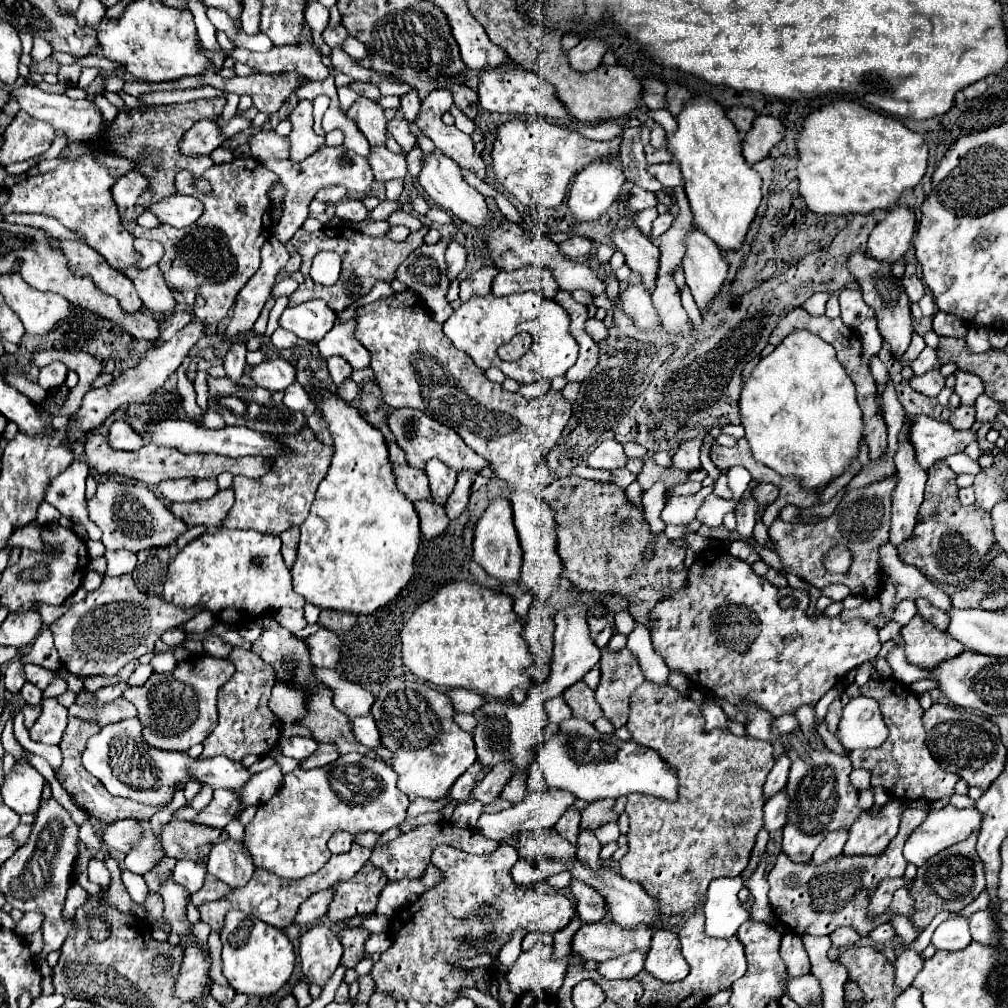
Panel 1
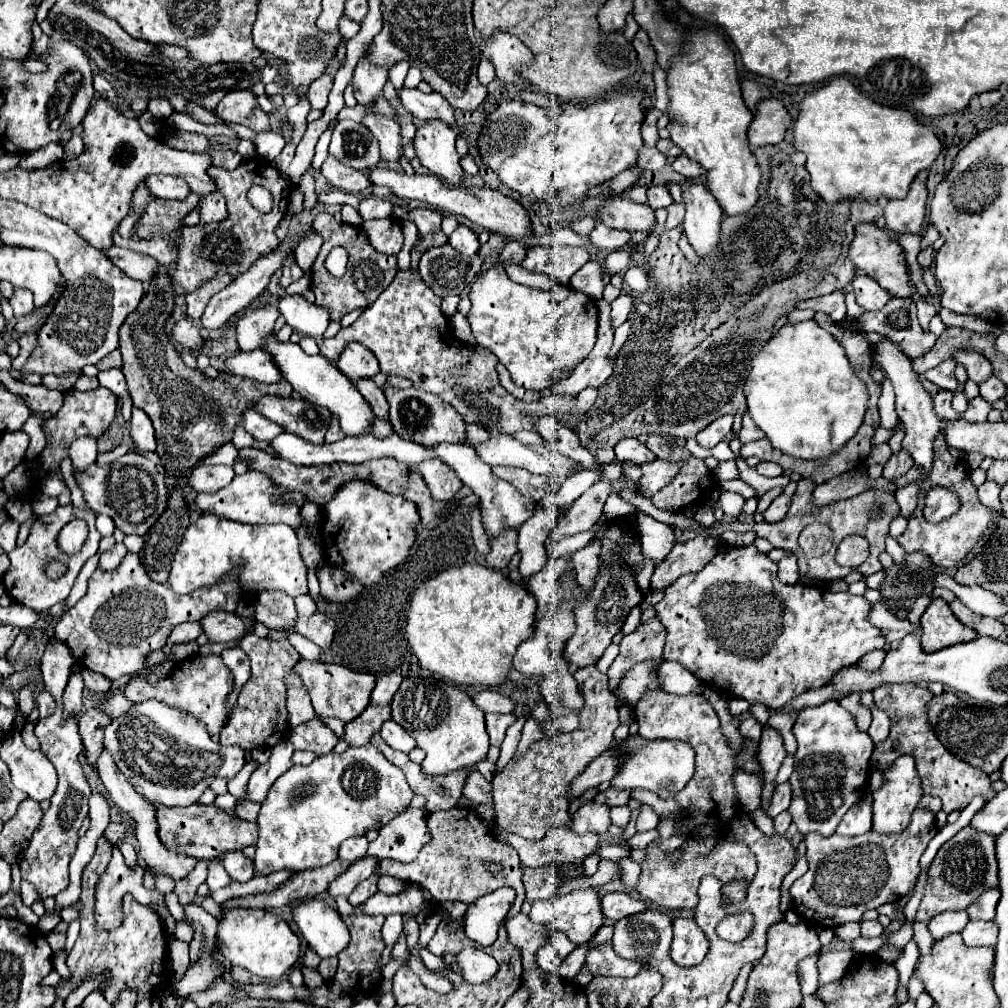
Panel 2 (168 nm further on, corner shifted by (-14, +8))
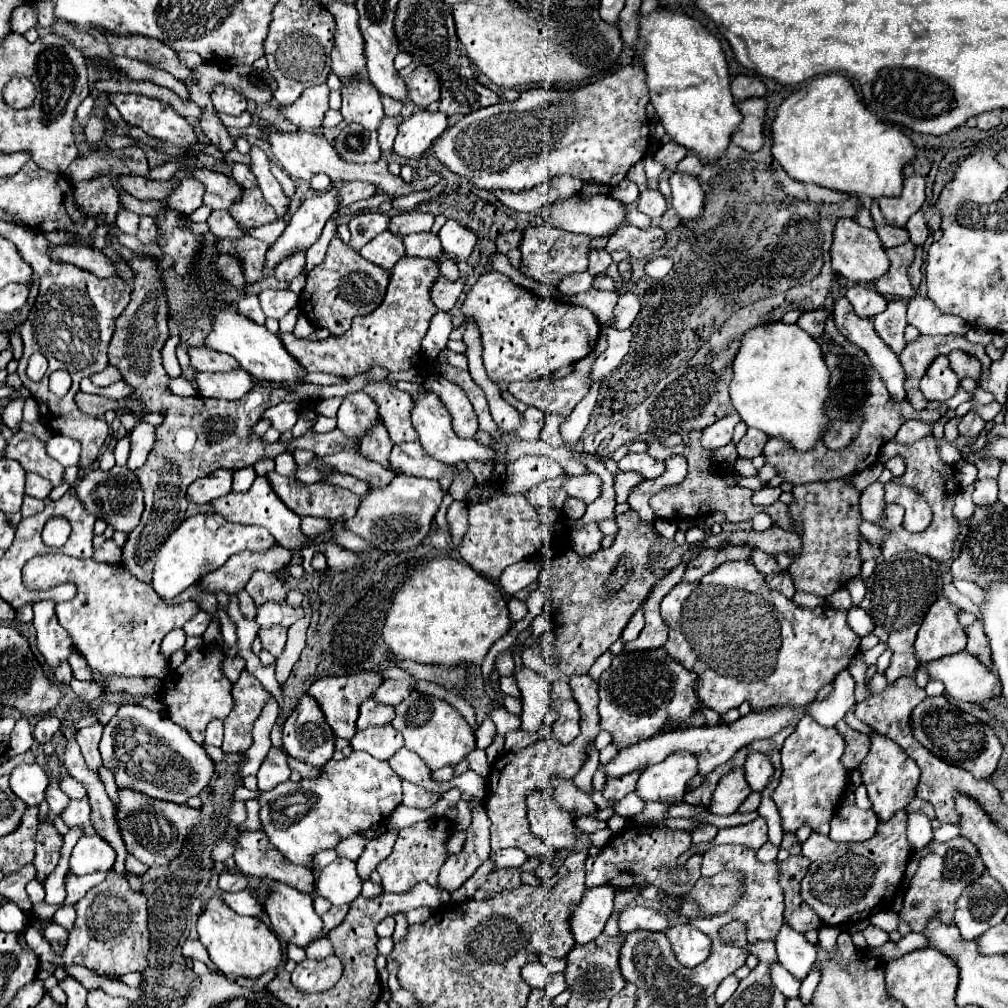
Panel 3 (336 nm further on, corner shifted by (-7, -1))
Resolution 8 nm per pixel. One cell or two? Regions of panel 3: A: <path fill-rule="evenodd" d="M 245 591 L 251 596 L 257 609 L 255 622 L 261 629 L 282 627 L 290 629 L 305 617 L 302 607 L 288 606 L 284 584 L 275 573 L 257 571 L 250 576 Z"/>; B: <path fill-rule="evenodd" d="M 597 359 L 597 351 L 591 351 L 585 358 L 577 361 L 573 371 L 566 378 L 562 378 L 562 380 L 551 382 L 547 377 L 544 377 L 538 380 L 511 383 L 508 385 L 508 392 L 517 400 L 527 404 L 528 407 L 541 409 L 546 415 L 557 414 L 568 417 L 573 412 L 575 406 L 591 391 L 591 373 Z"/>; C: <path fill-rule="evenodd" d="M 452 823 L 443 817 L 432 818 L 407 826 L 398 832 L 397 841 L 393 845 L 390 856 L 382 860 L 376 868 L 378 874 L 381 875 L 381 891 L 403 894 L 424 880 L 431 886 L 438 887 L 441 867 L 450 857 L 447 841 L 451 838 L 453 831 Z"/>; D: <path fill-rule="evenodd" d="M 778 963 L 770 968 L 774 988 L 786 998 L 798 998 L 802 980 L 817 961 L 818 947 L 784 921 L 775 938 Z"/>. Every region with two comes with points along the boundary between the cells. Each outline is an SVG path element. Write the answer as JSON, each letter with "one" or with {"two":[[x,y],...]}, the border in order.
{"A":{"two":[[285,601],[269,600],[257,609]]},"B":"one","C":"one","D":{"two":[[778,963],[790,972],[801,981]]}}

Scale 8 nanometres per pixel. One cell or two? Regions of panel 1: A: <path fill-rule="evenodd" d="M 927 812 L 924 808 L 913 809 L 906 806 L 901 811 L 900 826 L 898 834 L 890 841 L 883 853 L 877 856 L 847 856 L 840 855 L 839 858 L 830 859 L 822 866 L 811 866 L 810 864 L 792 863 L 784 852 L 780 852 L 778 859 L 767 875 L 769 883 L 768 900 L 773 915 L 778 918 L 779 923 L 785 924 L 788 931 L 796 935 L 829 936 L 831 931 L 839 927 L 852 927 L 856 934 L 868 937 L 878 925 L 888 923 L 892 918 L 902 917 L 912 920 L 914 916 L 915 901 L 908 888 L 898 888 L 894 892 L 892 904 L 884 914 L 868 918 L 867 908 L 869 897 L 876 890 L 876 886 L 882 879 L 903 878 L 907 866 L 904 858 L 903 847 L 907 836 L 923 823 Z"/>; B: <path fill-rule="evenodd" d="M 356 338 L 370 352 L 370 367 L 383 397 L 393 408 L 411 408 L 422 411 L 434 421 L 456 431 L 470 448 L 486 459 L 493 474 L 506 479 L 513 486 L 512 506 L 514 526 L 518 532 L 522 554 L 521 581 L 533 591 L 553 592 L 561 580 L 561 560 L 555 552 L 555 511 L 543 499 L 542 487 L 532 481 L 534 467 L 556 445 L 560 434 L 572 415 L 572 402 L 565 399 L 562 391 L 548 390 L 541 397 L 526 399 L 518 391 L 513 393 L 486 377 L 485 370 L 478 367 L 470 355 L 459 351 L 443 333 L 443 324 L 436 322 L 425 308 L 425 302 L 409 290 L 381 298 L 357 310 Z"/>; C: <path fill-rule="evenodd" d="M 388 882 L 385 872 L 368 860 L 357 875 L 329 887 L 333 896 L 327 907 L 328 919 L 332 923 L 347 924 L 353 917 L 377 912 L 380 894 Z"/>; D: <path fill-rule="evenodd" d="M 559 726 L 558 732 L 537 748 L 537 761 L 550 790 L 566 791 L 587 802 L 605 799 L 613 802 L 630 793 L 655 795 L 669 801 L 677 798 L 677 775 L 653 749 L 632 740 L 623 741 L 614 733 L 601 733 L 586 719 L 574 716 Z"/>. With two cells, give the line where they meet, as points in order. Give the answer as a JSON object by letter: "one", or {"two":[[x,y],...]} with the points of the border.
{"A":"one","B":"one","C":"one","D":"one"}

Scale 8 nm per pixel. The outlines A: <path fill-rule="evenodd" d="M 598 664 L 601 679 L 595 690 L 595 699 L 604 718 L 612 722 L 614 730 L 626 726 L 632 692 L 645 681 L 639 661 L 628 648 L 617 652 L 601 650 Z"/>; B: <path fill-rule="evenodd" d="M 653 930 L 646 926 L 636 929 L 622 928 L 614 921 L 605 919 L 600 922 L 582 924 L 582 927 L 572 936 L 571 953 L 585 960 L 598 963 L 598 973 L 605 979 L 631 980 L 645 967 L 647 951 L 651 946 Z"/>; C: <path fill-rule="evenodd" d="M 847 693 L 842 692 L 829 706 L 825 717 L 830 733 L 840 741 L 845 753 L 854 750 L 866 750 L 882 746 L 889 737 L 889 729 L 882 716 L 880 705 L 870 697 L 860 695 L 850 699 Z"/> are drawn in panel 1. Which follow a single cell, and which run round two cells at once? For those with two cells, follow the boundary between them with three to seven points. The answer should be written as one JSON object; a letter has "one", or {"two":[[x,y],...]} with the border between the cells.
{"A":"one","B":{"two":[[646,952],[635,948],[618,956],[607,958],[598,964]]},"C":{"two":[[850,699],[843,707],[833,734]]}}

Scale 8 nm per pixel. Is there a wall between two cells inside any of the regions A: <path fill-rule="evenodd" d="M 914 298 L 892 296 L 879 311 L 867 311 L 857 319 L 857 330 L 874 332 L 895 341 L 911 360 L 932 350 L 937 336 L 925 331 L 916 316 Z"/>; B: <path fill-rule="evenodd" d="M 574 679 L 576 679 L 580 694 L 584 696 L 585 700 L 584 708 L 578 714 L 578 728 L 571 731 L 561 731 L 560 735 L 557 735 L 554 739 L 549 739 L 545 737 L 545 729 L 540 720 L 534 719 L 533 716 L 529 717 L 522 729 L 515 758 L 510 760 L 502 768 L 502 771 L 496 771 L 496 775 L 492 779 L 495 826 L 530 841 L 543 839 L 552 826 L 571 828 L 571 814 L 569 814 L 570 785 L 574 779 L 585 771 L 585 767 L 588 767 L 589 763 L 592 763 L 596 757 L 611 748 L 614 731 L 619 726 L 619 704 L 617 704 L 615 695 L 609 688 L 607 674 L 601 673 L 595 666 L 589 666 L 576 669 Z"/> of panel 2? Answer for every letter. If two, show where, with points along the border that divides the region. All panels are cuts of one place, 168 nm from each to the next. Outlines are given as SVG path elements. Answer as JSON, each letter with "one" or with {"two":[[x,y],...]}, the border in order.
{"A":"one","B":{"two":[[544,737],[537,739],[520,756],[515,758]]}}

